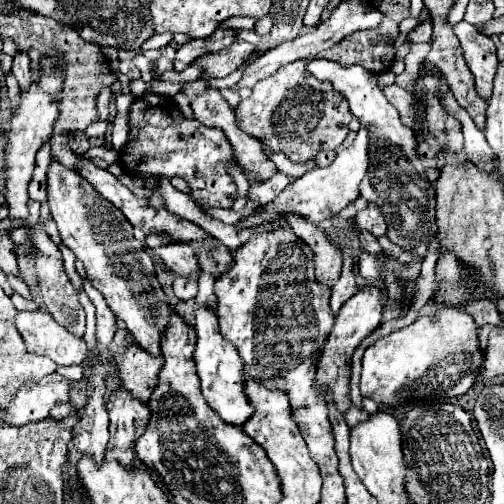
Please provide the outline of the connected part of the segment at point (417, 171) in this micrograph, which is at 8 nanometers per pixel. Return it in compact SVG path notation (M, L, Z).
M312 60L308 64L308 70L318 80L330 80L334 88L348 100L352 114L360 120L364 128L370 130L370 168L364 182L360 182L360 194L368 202L378 204L384 212L388 224L388 240L406 252L414 252L424 260L428 244L438 230L434 222L436 200L434 186L428 182L426 170L418 160L414 130L400 122L398 110L386 100L386 96L378 88L378 76L364 70L362 66L346 68L330 60Z

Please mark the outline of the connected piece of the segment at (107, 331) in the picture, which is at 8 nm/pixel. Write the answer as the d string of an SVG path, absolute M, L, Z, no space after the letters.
M84 280L84 292L88 294L90 302L96 306L96 340L100 346L108 346L116 332L116 316L106 306L106 300L102 294L90 284L90 280Z

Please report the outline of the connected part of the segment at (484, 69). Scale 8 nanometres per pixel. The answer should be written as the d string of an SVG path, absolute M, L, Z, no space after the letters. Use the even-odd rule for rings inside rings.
M464 20L454 26L454 34L458 36L462 52L464 52L464 60L476 78L478 94L484 100L488 100L492 96L492 82L496 76L496 66L498 66L496 46L492 38L480 34L472 24Z

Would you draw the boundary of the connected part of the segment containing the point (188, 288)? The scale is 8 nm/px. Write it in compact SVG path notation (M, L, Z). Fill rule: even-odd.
M176 278L172 288L174 288L176 298L180 298L180 300L192 300L198 292L198 286L194 284L194 280L190 282L190 280L184 280L184 278Z

